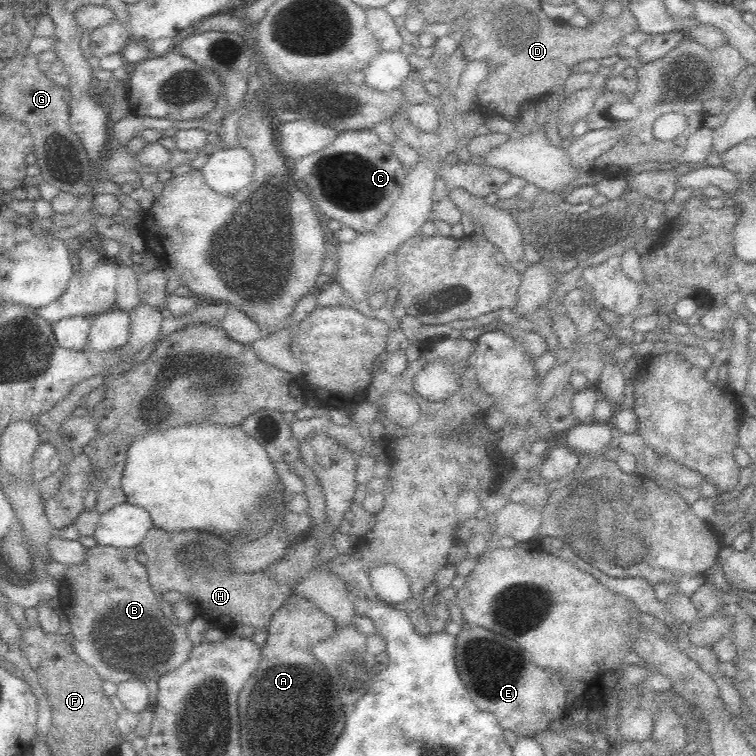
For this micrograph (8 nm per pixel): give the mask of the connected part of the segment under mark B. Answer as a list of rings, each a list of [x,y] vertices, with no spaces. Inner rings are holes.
[[[96,544],[86,549],[84,560],[78,564],[67,566],[63,578],[59,582],[59,609],[70,623],[73,634],[74,651],[80,659],[88,664],[102,681],[109,681],[116,676],[114,684],[122,684],[122,672],[128,670],[133,679],[146,682],[158,680],[179,668],[190,656],[192,642],[184,627],[178,627],[158,611],[158,596],[153,592],[148,580],[144,563],[137,559],[134,547],[111,547]]]

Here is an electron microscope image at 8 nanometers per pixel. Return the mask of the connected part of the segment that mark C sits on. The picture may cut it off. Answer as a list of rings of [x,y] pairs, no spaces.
[[[373,129],[341,132],[322,150],[314,151],[292,164],[292,178],[310,193],[315,200],[316,209],[325,220],[334,219],[342,223],[343,228],[352,229],[365,235],[374,232],[376,227],[390,211],[392,204],[400,197],[403,182],[408,169],[396,155],[390,143],[385,143]]]

